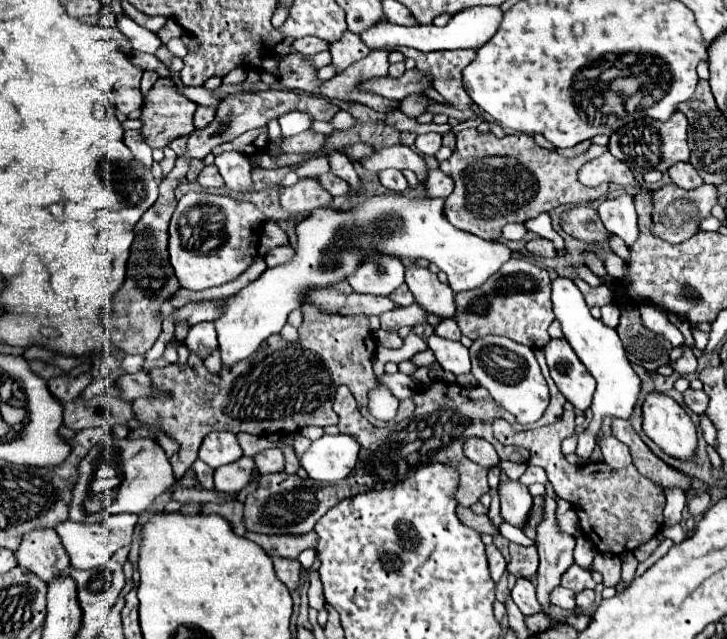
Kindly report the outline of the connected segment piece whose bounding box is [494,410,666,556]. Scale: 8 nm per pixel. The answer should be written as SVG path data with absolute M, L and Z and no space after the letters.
M565 410L556 424L536 430L516 430L506 420L496 420L494 434L502 444L524 446L530 450L532 456L528 464L536 464L546 470L554 492L562 500L568 500L572 504L574 512L578 514L582 534L592 540L594 548L600 554L620 556L626 552L634 552L638 546L646 544L652 536L656 536L662 528L662 510L666 504L664 490L650 478L642 476L634 466L628 466L624 470L612 470L610 466L604 466L604 462L590 462L586 466L568 464L562 453L561 443L574 434L575 417L574 411Z

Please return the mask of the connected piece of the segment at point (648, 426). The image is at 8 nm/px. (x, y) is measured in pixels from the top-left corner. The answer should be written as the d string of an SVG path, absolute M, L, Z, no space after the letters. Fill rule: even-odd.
M652 392L646 396L644 408L644 432L646 436L668 456L682 460L682 462L698 462L696 458L696 444L698 444L698 434L696 434L696 426L690 420L690 416L686 414L686 410L676 404L670 396L660 394L660 392Z

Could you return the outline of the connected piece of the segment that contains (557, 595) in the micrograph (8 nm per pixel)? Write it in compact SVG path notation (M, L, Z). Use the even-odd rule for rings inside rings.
M554 588L552 594L550 594L550 600L554 606L560 606L560 608L566 608L566 610L574 610L576 608L576 600L574 600L574 592L568 590L568 588Z

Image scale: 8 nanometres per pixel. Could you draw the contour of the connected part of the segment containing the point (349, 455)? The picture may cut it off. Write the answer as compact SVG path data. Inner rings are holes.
M338 434L314 440L312 446L298 456L300 468L306 470L308 478L324 484L334 484L350 474L356 464L360 446L352 436Z

